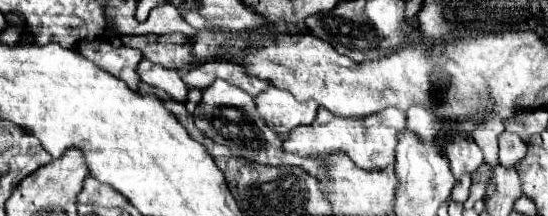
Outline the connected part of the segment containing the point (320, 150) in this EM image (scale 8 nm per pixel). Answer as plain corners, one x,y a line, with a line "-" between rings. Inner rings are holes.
321,108
313,124
299,126
287,136
285,150
295,152
299,156
325,156
331,152
343,152
363,170
383,170
395,166
395,148
399,134
403,130
405,130
405,112
397,108
387,108
383,112
373,113
365,118
333,116
329,110

